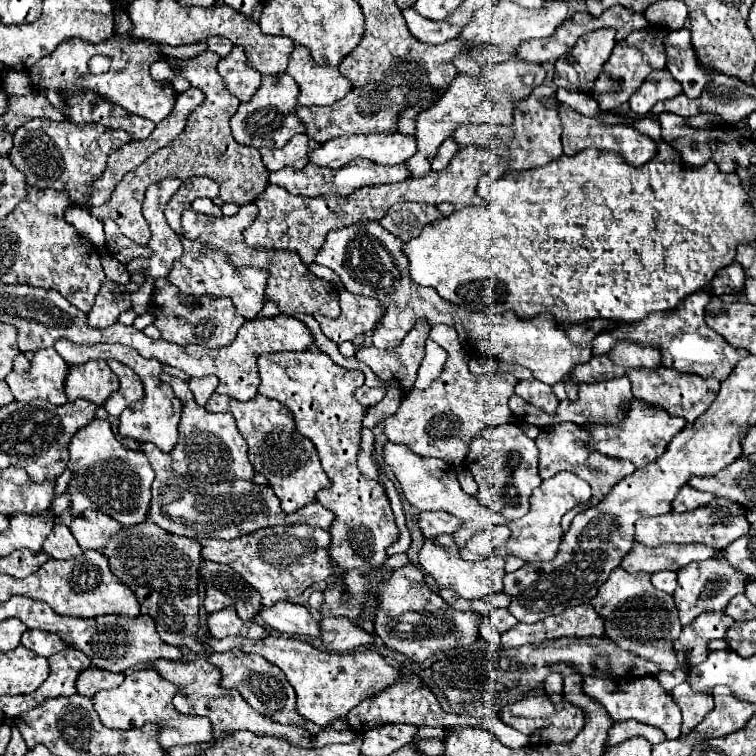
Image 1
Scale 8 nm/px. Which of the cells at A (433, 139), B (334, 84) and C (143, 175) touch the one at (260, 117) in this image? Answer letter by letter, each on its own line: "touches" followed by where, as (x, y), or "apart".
A: apart
B: touches (296, 84)
C: touches (232, 133)

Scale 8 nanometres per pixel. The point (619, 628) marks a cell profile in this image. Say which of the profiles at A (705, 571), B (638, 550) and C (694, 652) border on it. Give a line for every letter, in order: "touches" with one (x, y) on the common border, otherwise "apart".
A: touches (676, 610)
B: touches (634, 573)
C: touches (674, 647)

